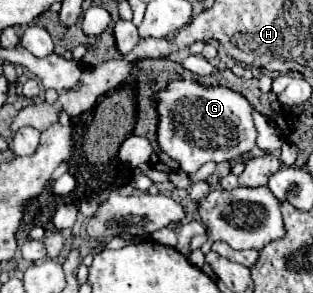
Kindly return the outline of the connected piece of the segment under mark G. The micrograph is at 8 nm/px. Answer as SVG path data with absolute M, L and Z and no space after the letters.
M176 80L166 86L164 92L156 94L158 110L160 110L160 126L158 126L158 144L160 148L176 162L186 174L194 174L206 162L224 162L236 156L248 154L256 146L256 128L252 118L252 106L242 96L228 88L212 88L202 86L194 80Z

